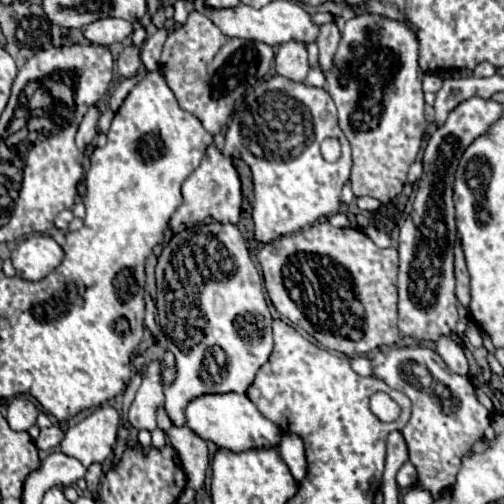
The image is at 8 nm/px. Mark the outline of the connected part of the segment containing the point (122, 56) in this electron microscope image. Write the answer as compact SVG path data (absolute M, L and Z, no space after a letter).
M133 43L127 45L121 53L119 53L119 59L117 59L117 67L119 67L119 73L123 77L133 77L137 73L141 65L141 59L139 59L139 47L135 47Z

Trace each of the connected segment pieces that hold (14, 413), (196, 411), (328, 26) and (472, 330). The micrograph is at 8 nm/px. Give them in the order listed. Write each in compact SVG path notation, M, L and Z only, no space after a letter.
M17 395L7 401L7 423L15 431L27 431L35 425L37 407L23 395Z
M225 393L225 395L203 395L189 403L187 425L207 441L213 441L219 449L229 449L235 453L259 449L259 447L277 447L283 433L277 423L271 423L247 395Z
M323 23L319 27L319 35L317 35L317 45L319 45L319 65L323 67L323 71L327 71L333 65L333 55L337 49L341 35L337 25L331 23Z
M473 323L468 325L467 331L465 333L470 344L476 348L483 347L483 339L479 328Z

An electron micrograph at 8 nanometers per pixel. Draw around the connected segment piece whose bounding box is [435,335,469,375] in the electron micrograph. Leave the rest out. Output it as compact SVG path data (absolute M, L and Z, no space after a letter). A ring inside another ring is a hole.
M447 335L439 337L435 341L435 351L439 353L439 357L447 363L447 367L453 371L453 373L459 373L459 375L469 375L469 367L467 367L467 359L465 359L465 353L463 349Z

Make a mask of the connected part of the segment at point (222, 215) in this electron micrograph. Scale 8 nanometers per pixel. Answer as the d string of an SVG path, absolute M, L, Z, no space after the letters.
M215 145L207 149L201 165L185 179L181 193L183 193L183 203L169 221L171 229L177 229L179 225L193 227L205 221L205 217L211 217L221 223L237 223L240 220L242 191L237 169L233 167L231 159L225 157Z

